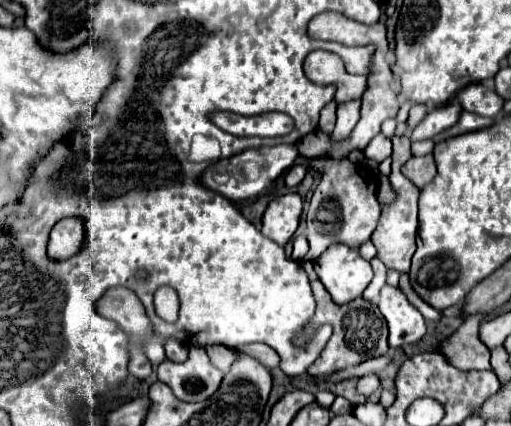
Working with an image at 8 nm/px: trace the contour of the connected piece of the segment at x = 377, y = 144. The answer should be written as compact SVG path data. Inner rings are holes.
M378 133L378 135L368 143L368 147L364 149L364 155L366 155L366 159L376 159L378 163L384 161L386 157L390 157L388 139L386 139L382 133Z

